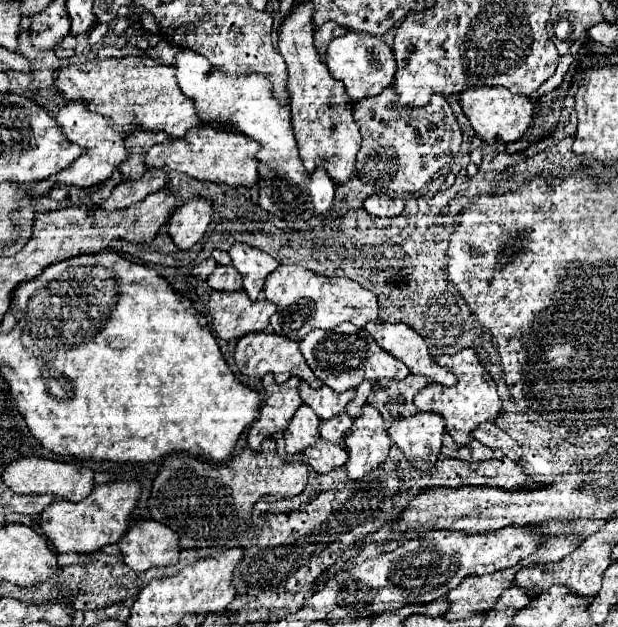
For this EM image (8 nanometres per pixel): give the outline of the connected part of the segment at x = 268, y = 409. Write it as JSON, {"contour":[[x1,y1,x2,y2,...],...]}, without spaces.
{"contour":[[270,375,262,377,264,399,260,405,260,415,248,431,250,449,260,451,260,443,264,441,264,437,270,437,272,433,286,429,292,415,296,413,296,409,302,403,302,399,298,395,298,383,300,383,298,377,290,377,282,385,278,385,274,381,274,377,270,377]]}

